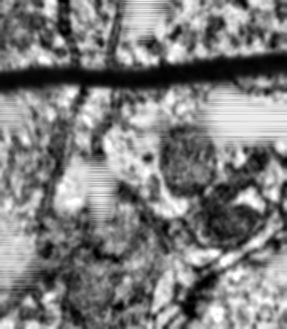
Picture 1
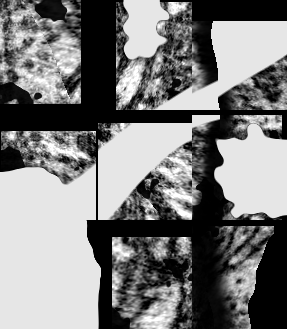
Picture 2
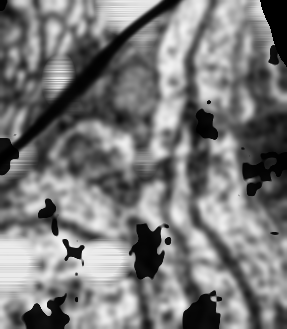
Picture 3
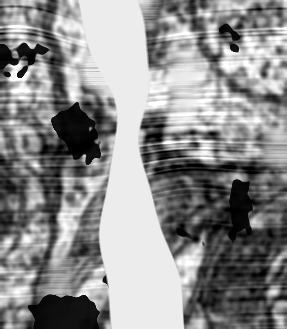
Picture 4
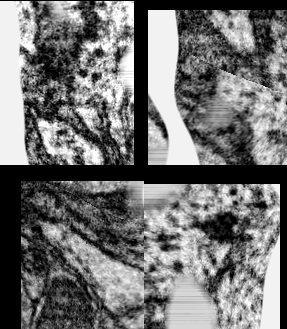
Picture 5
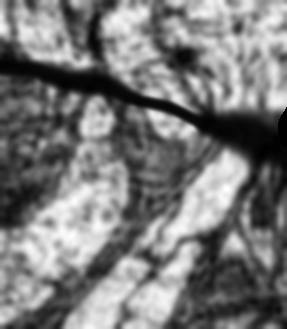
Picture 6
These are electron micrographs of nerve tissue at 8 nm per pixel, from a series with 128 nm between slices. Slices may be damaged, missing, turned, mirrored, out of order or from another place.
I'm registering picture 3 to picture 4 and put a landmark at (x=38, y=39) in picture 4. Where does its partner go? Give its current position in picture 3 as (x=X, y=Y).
(x=244, y=275)

